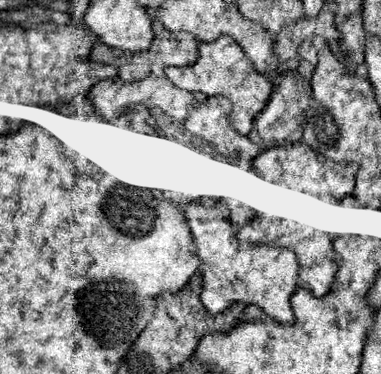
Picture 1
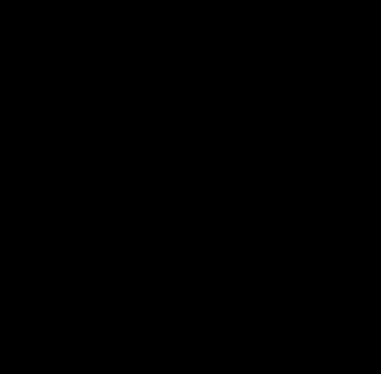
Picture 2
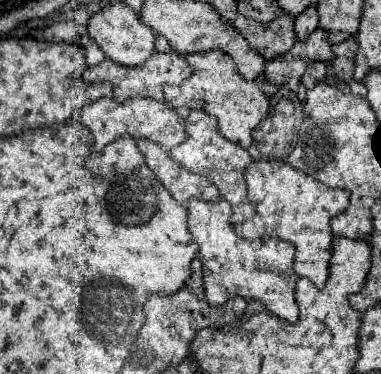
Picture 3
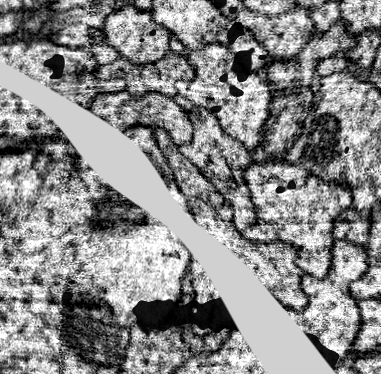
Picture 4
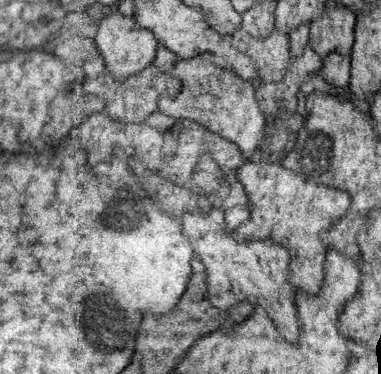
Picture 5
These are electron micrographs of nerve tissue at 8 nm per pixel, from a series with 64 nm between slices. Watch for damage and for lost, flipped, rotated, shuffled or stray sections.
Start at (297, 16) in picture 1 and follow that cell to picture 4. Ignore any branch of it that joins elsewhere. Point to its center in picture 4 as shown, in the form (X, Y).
(286, 34)

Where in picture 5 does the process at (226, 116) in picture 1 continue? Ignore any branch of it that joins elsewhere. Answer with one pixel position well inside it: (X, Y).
(199, 161)

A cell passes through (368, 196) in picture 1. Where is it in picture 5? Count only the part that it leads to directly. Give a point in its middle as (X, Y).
(337, 149)

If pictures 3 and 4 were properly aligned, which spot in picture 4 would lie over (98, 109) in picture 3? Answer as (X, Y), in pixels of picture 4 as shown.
(113, 96)

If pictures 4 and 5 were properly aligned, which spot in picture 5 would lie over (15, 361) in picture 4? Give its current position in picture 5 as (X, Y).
(36, 350)

